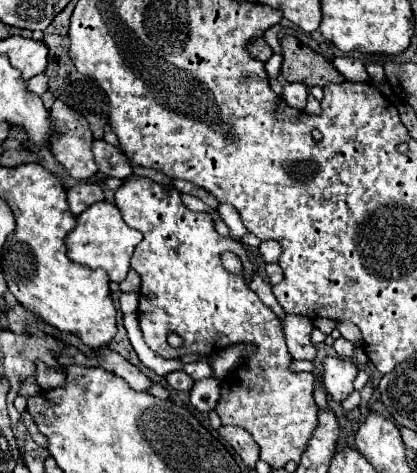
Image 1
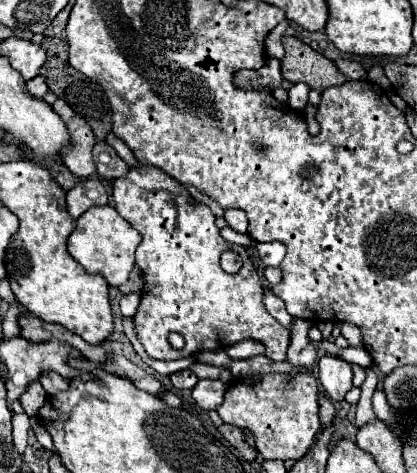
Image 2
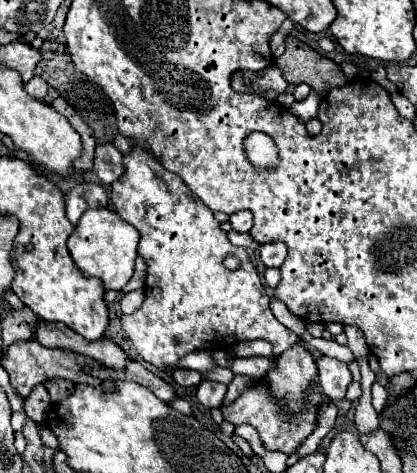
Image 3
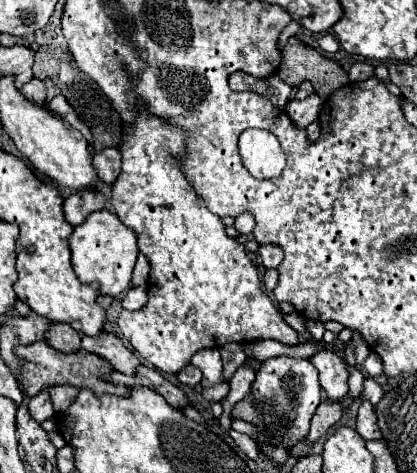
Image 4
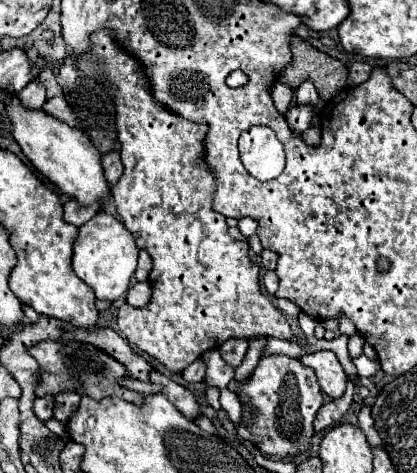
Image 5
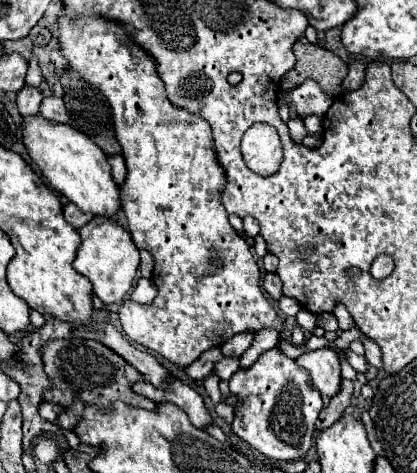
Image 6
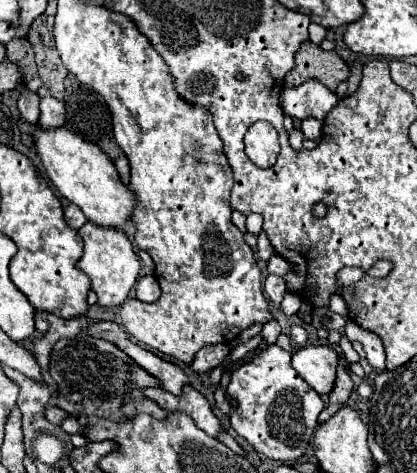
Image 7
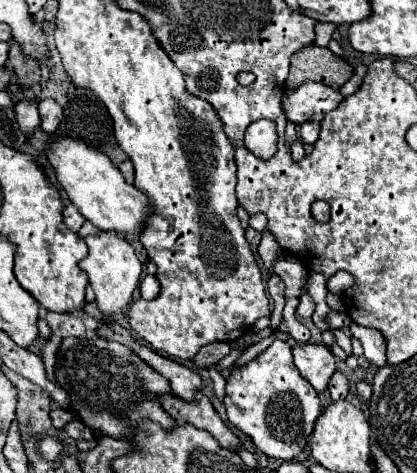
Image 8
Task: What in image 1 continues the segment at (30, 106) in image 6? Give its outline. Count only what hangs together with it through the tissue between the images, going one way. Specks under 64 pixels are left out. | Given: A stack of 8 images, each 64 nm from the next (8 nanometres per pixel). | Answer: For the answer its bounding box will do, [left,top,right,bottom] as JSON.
[28,74,48,96]

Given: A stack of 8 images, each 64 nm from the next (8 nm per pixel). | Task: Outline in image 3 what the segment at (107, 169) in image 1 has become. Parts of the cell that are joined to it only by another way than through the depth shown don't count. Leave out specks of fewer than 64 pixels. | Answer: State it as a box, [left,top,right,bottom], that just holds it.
[94,144,124,184]

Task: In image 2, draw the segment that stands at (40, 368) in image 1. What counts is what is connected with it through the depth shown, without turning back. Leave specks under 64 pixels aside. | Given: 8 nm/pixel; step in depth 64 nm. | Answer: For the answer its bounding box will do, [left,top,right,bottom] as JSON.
[40,372,68,394]

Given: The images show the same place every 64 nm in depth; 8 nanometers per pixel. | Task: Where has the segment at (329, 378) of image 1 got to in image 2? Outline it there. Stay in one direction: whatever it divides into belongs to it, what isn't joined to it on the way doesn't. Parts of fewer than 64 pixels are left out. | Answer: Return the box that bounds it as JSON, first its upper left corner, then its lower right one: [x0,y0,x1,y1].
[318,356,352,402]

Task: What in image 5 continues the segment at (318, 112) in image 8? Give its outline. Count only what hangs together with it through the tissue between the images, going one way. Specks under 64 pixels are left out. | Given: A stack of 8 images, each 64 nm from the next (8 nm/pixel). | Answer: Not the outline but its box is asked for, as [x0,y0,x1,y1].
[296,82,324,108]

